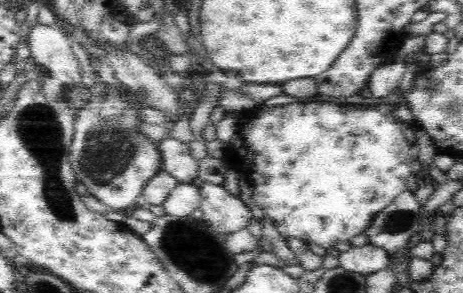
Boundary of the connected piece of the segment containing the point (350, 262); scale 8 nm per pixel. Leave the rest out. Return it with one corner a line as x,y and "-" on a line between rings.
372,244
362,247
353,246
349,251
340,253
338,259
343,269
366,276
390,268
391,265
389,254

